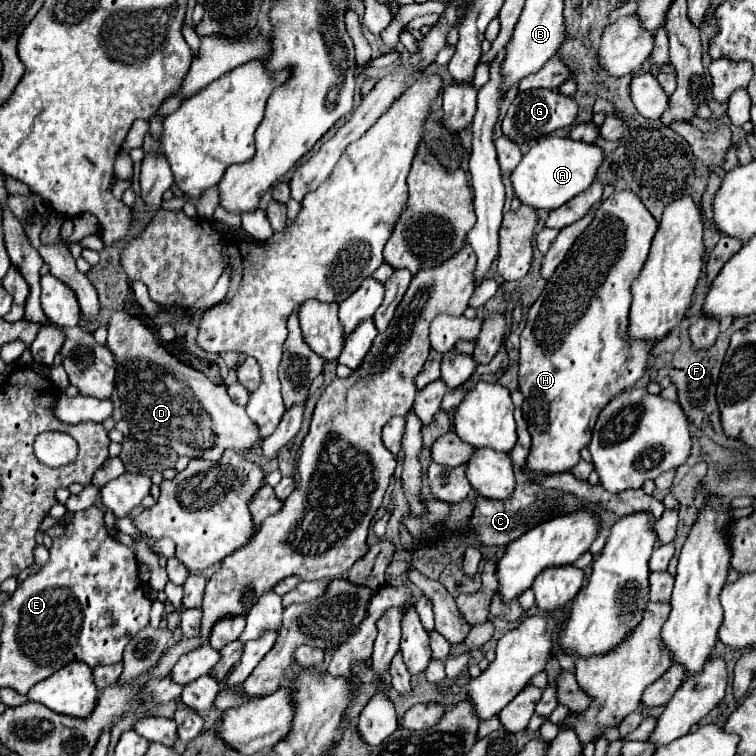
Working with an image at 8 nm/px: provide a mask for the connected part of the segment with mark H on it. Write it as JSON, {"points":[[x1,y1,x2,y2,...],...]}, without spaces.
{"points":[[631,191,613,193,607,201,595,207,593,223,573,243,565,261,555,269,537,301,529,307,527,325,521,333,519,357,519,389,525,397,523,417,533,437,527,467,535,473,571,471,579,463,579,451,589,445,593,425,601,409,617,393,633,387,643,377,653,359,653,341,637,341,629,335,631,281,641,273,651,241,657,231,657,221,645,209,641,199]]}

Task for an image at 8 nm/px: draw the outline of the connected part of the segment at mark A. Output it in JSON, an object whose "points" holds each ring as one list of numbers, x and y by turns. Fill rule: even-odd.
{"points":[[547,137,531,147,511,173,515,195,521,199,521,203,535,209,557,209,571,197,583,193,595,181,595,173,603,157,603,149,595,143,573,141,569,137]]}

